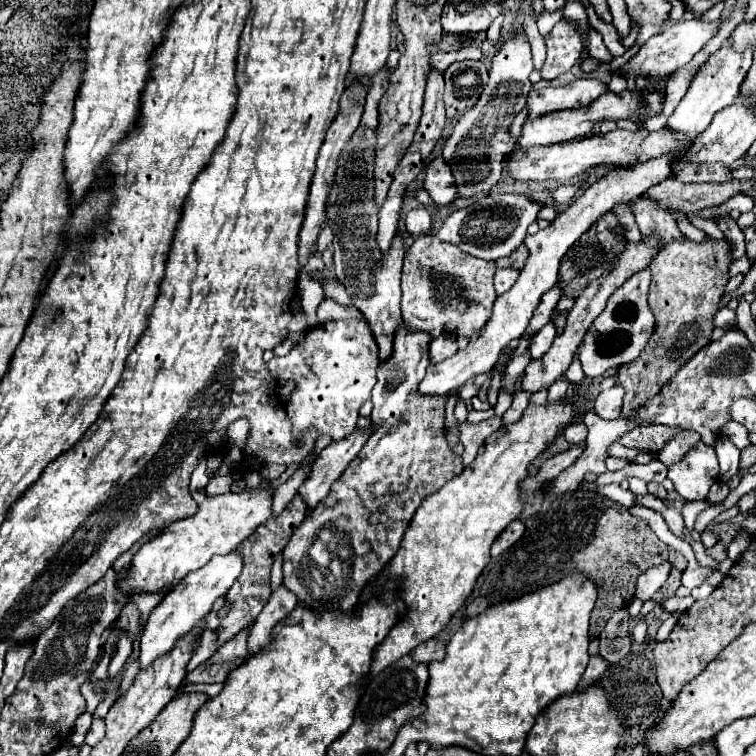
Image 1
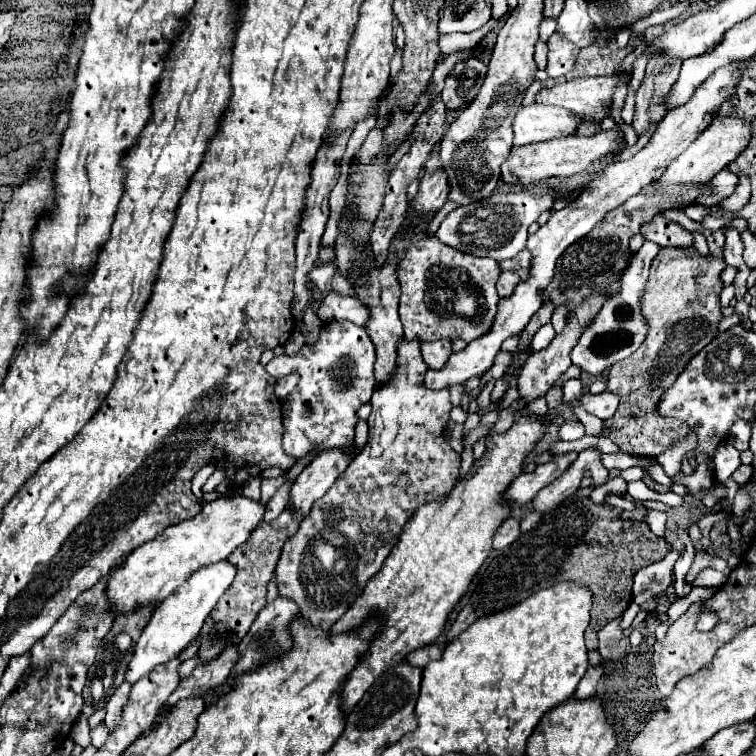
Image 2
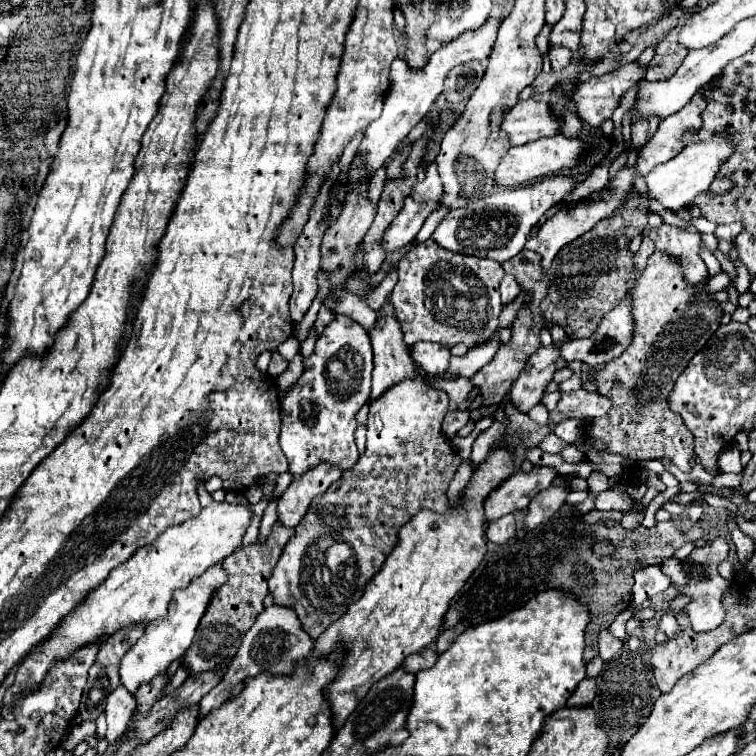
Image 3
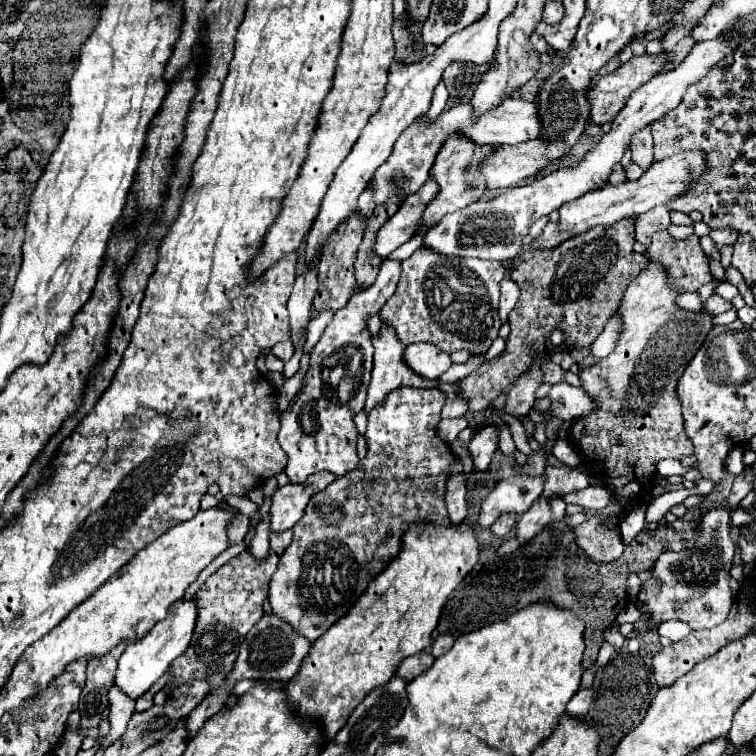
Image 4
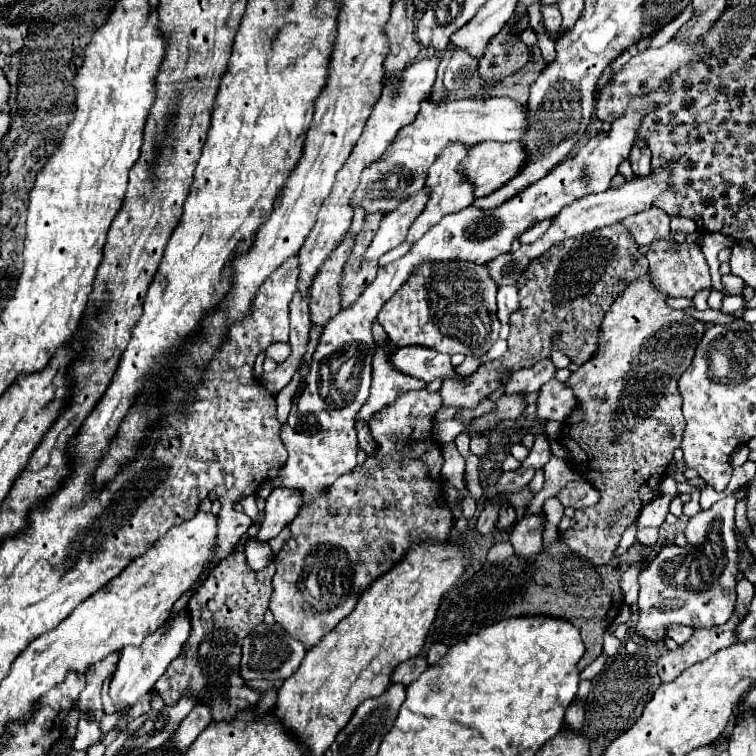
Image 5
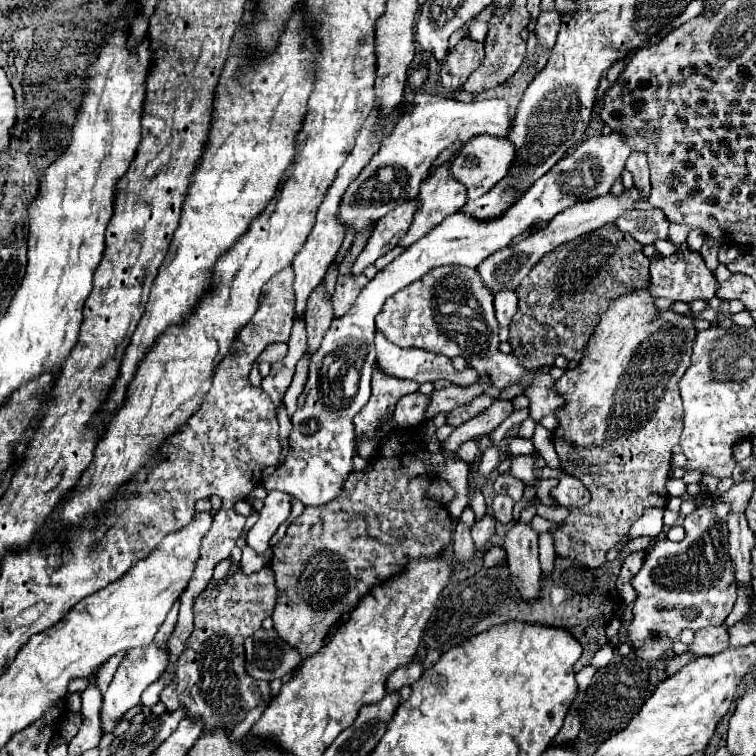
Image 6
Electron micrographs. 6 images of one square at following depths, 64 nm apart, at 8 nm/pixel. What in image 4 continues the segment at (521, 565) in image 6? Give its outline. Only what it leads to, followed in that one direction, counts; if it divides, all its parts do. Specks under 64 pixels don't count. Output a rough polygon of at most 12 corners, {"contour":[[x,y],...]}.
{"contour":[[540,496],[520,518],[516,536],[528,542],[552,518],[550,500]]}

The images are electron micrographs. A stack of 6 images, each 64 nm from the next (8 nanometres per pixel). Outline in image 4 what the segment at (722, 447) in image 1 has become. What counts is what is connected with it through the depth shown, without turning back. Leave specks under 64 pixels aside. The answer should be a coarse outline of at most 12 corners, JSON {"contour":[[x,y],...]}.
{"contour":[[736,446],[728,452],[726,468],[732,476],[744,470],[744,448]]}

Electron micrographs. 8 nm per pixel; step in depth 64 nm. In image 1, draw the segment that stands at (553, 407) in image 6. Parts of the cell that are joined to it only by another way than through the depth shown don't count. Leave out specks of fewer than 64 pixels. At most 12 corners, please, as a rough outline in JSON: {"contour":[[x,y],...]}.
{"contour":[[612,386],[598,394],[594,412],[616,420],[622,410],[624,388]]}

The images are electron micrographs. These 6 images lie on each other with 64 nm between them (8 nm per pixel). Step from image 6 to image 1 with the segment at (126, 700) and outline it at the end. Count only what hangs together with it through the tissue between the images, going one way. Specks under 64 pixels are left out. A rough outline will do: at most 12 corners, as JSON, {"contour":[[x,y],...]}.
{"contour":[[238,550],[188,574],[152,610],[140,664],[168,654],[242,572]]}

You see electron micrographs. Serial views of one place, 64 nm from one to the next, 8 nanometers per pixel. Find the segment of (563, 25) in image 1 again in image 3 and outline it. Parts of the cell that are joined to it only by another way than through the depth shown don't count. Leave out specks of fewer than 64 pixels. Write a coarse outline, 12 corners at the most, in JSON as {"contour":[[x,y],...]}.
{"contour":[[550,46],[548,56],[554,72],[566,68],[572,52],[564,46]]}

